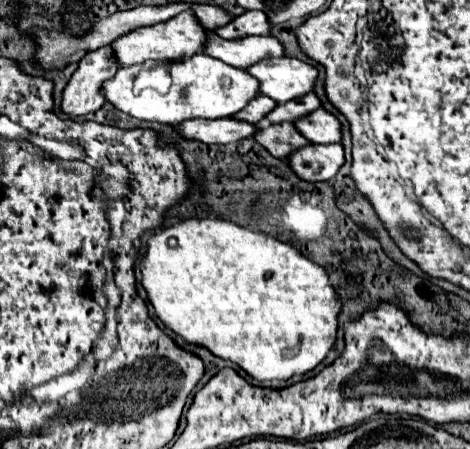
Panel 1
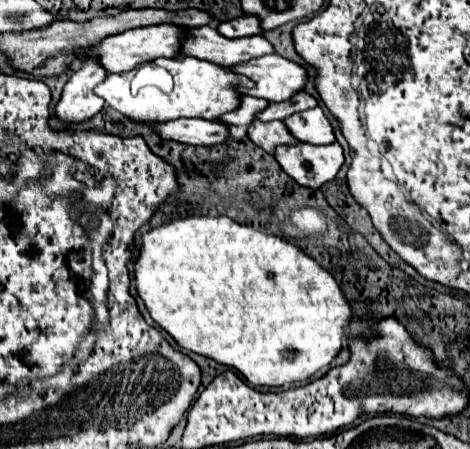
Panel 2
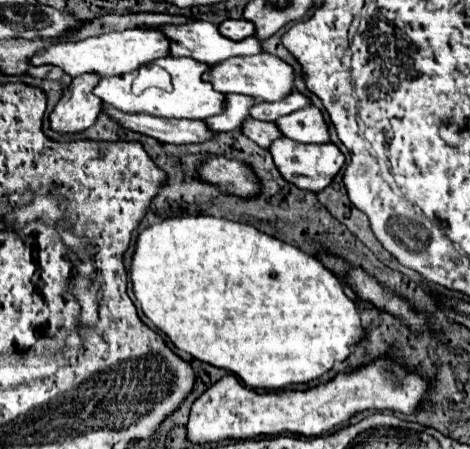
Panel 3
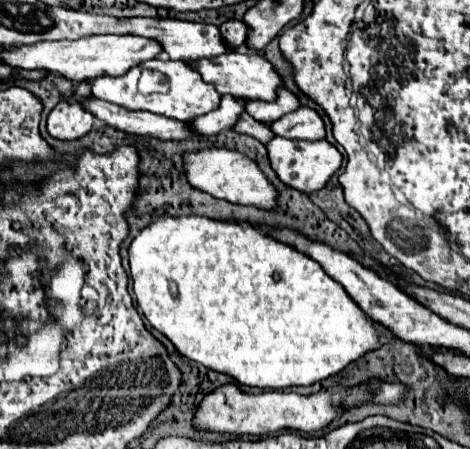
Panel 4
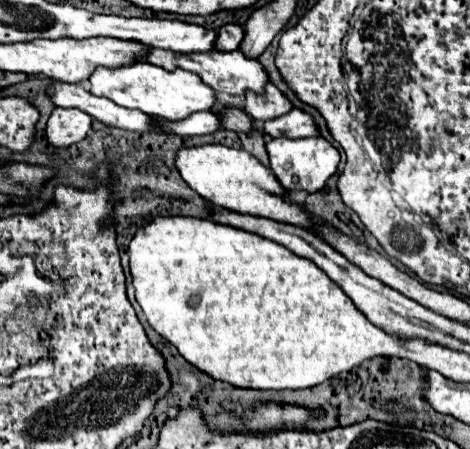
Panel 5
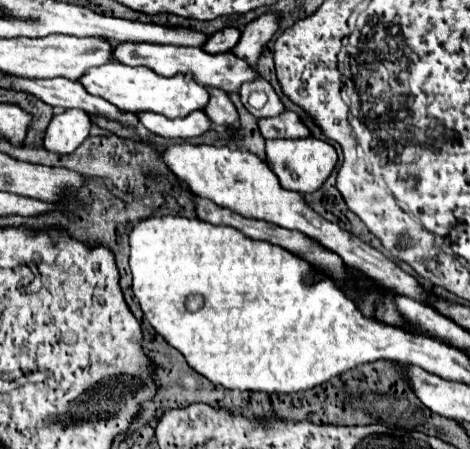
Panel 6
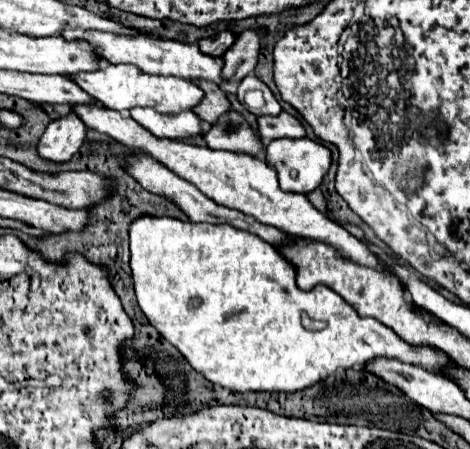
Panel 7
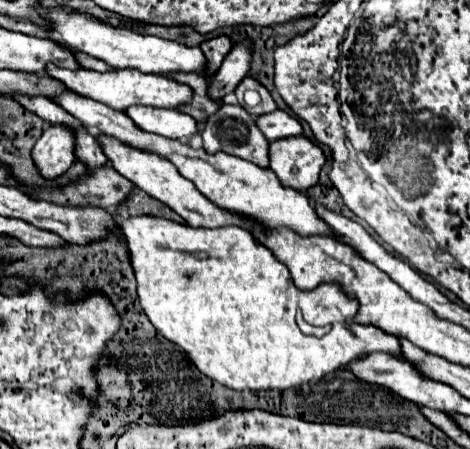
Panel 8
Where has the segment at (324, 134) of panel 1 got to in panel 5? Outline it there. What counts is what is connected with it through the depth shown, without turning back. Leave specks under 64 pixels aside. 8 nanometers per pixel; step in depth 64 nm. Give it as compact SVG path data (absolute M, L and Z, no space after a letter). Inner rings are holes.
M290 110L284 116L272 118L268 122L264 122L262 126L264 134L268 134L270 138L310 138L310 136L318 136L318 128L314 124L314 120L302 112L302 110Z

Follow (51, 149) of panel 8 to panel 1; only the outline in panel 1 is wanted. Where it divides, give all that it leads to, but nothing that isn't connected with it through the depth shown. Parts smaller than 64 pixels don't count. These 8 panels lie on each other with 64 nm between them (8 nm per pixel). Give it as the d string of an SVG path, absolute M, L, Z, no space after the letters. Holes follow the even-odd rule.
M104 46L96 52L88 52L80 62L70 82L62 92L60 110L68 116L86 116L96 112L104 104L100 92L102 82L112 78L118 70L116 60L112 58L112 48Z

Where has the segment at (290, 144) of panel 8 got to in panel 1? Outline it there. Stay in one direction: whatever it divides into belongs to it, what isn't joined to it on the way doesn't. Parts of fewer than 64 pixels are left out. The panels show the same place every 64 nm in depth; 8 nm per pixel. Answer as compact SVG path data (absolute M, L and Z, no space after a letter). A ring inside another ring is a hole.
M306 144L298 150L294 150L288 156L288 166L300 180L306 182L324 182L336 176L340 166L344 164L344 148L342 144Z

